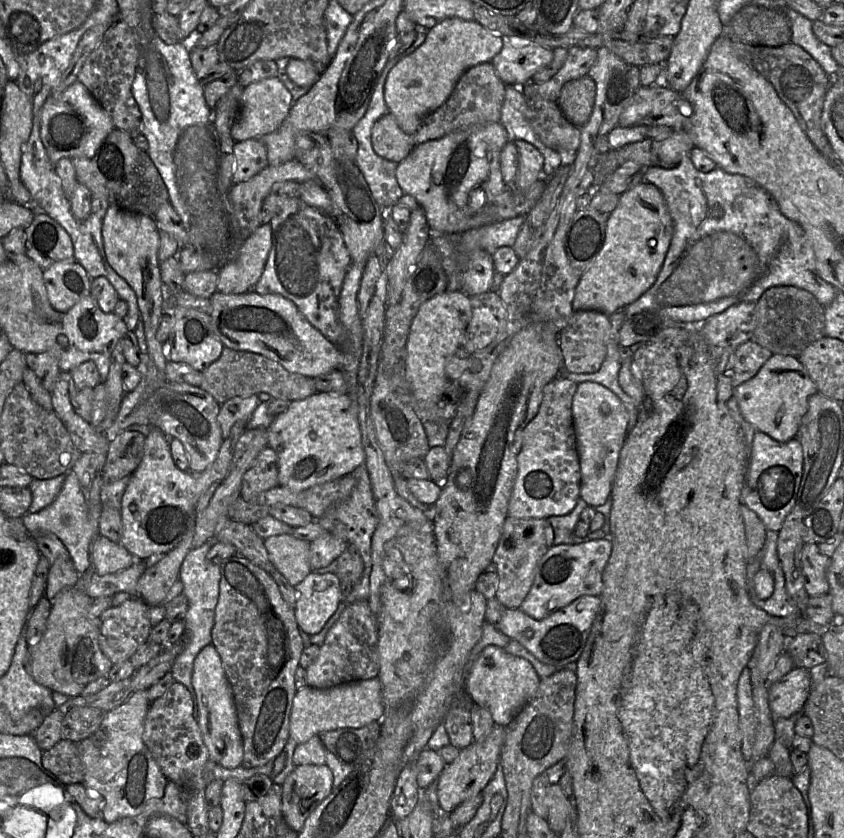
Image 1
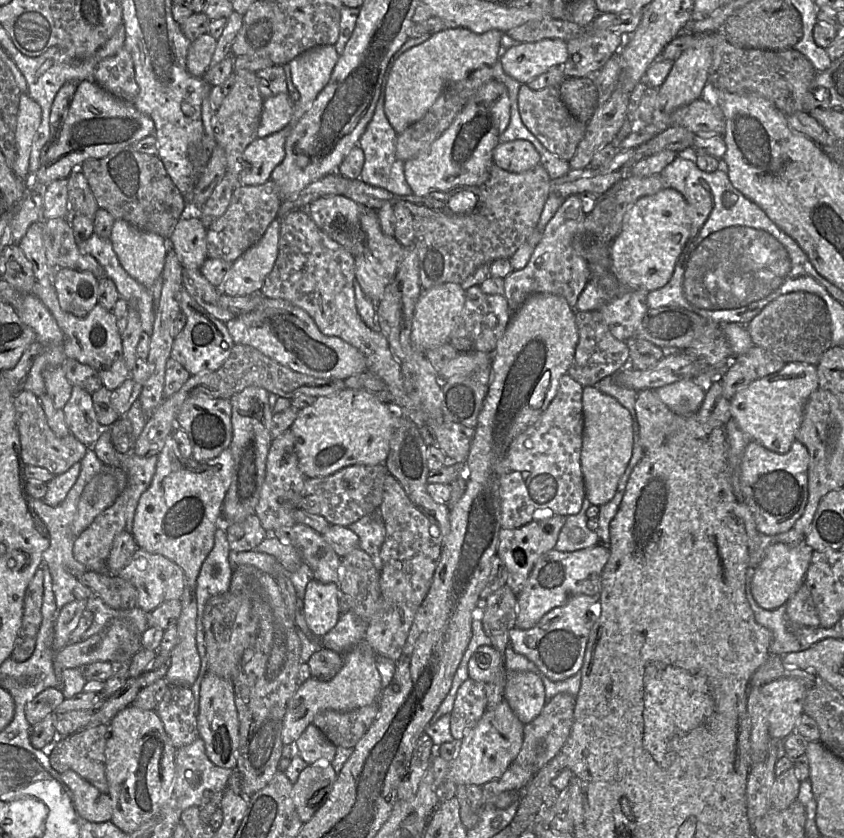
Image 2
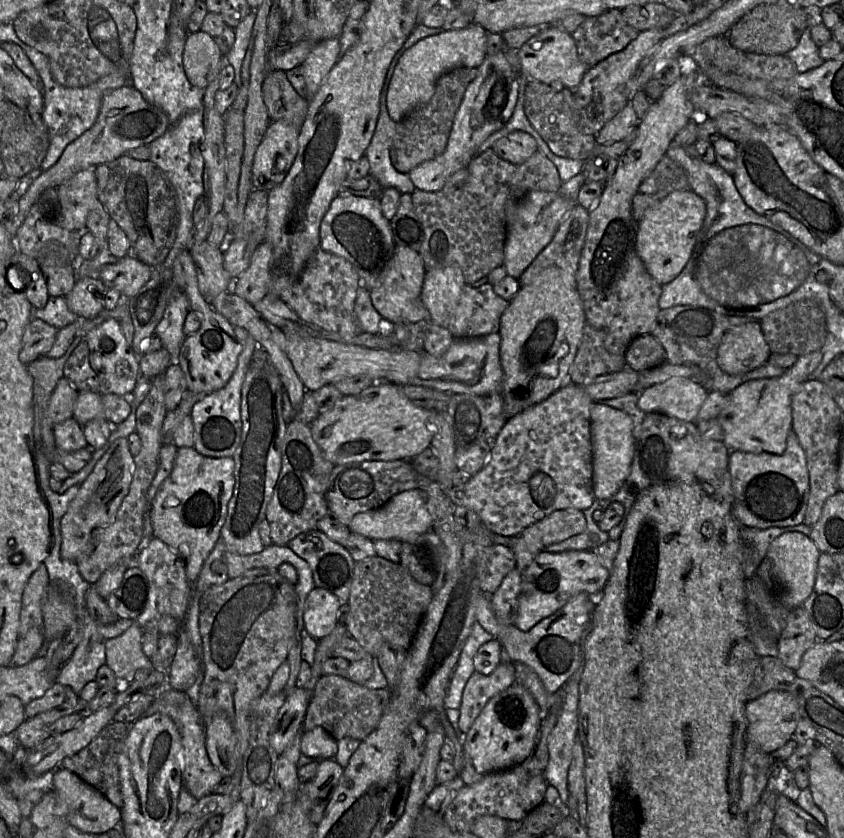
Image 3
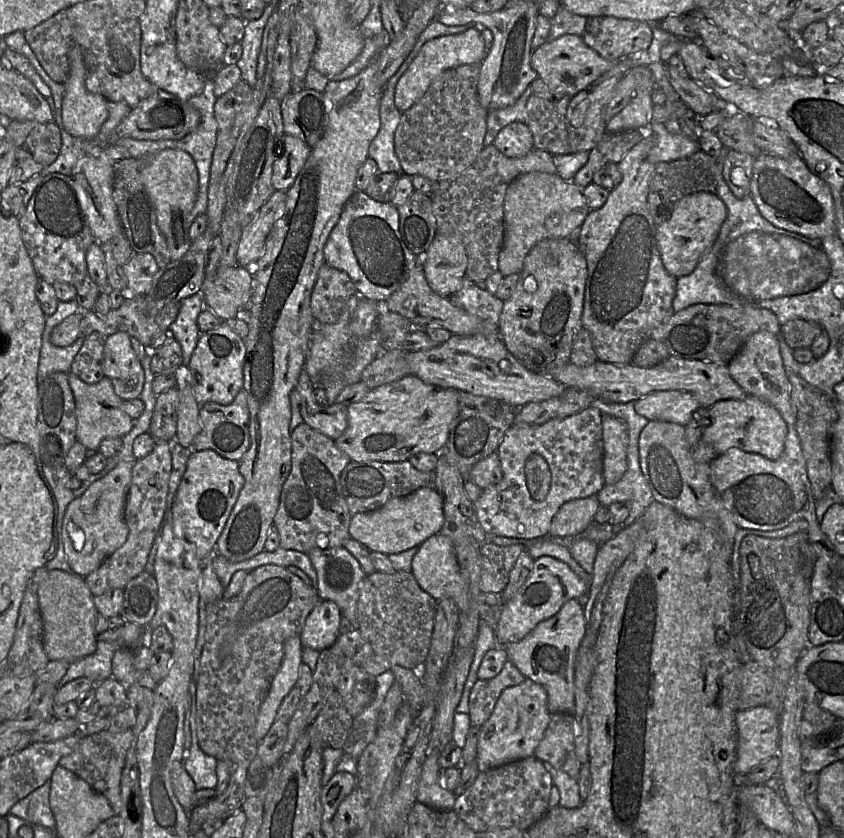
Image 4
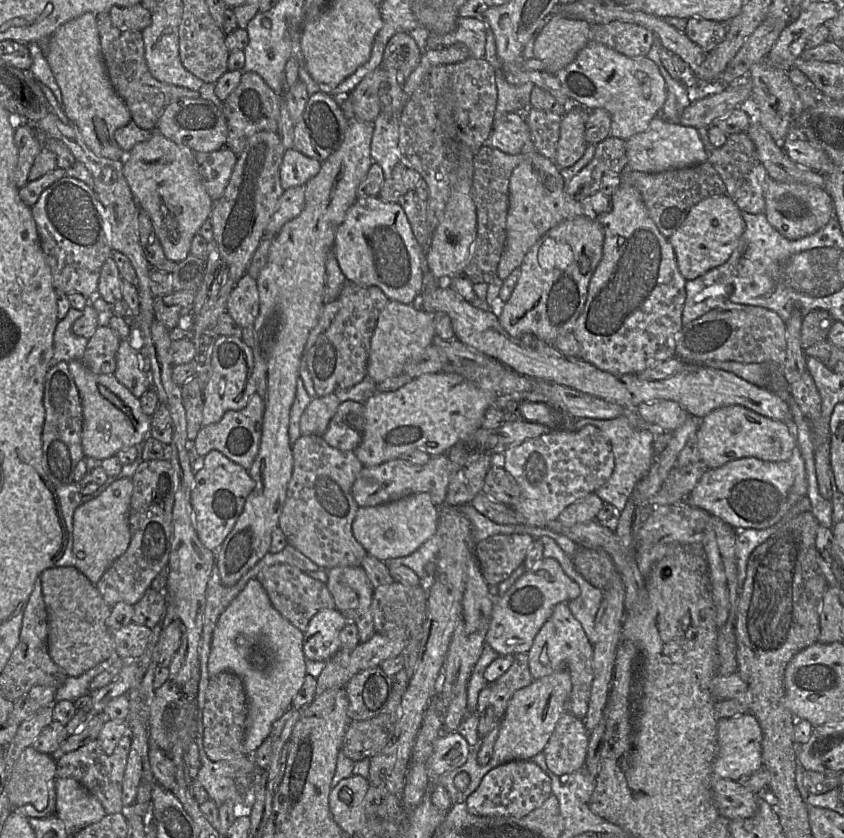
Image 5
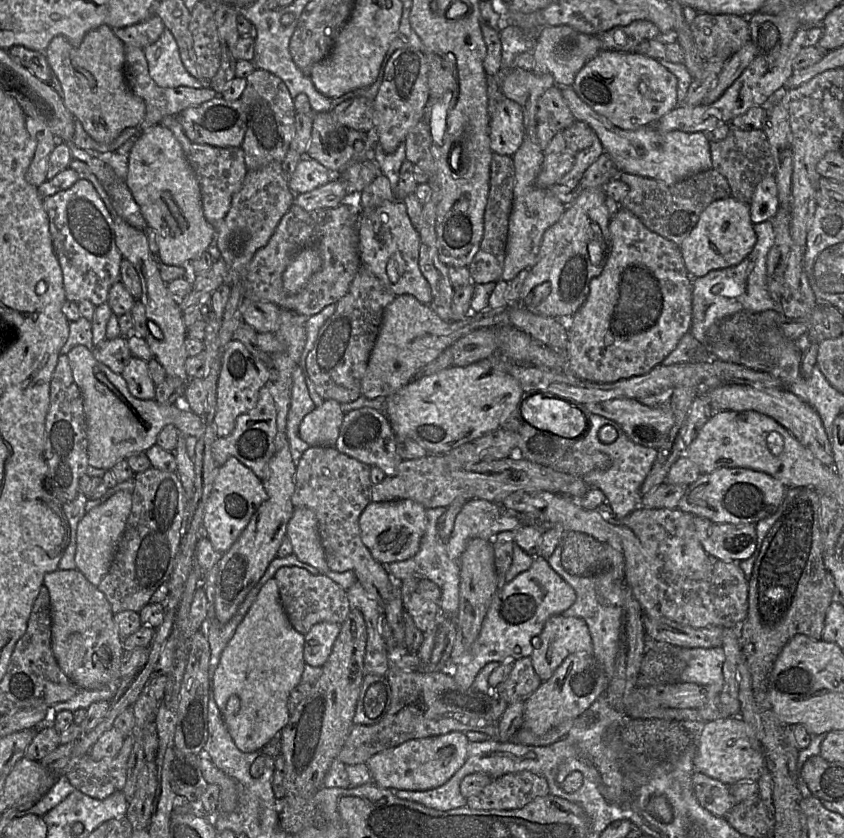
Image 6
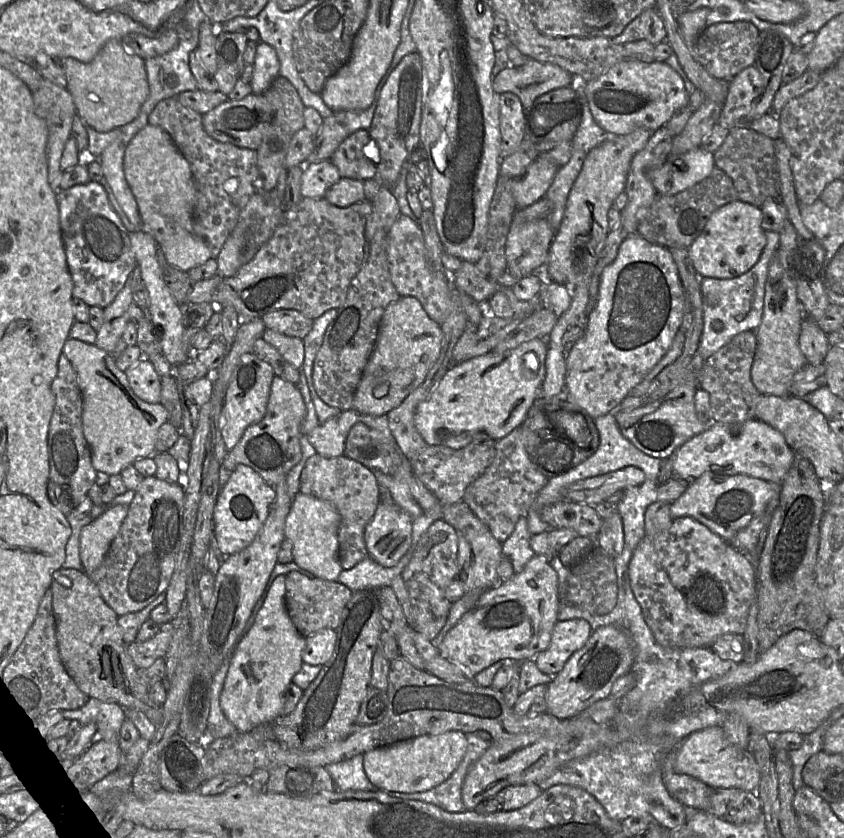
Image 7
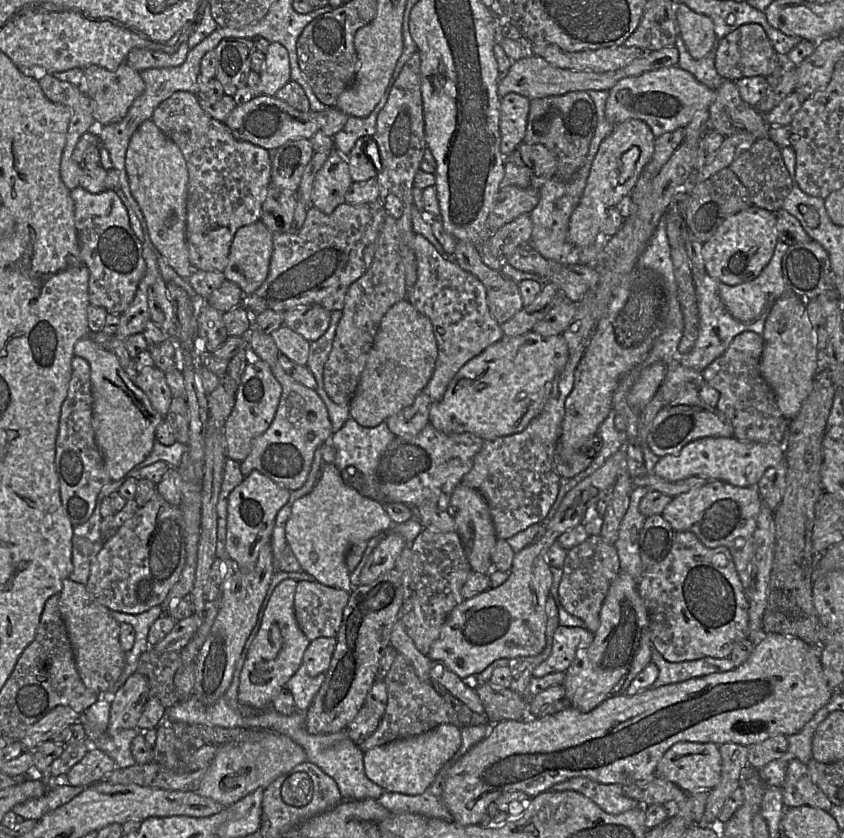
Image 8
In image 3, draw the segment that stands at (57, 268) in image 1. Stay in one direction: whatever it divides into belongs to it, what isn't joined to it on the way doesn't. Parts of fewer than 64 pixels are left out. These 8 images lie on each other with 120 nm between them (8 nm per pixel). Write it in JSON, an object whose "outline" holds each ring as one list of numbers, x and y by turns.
{"outline":[[97,278,77,279,73,289,64,296,68,308,78,317,94,317,104,308,108,287]]}

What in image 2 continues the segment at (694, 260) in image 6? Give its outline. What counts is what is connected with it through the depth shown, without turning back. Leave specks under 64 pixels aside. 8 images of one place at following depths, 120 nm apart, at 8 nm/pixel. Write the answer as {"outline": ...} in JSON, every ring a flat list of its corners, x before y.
{"outline":[[673,188,644,196,625,213,610,249,610,269,621,286,651,292,673,275,676,262,689,238,690,220,684,197]]}

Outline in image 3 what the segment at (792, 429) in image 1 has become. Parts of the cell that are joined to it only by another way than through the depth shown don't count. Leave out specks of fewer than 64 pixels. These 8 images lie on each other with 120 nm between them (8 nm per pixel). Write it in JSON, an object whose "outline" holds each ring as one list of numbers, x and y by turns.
{"outline":[[821,350,799,356,795,364,781,376,751,380,729,392,728,401,717,416,726,447,730,451,783,454,792,429,792,397,808,380,821,359]]}

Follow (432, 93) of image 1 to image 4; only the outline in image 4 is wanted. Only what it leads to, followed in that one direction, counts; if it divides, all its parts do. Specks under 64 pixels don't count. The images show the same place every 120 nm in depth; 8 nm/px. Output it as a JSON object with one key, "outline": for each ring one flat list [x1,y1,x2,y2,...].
{"outline":[[476,26,459,34,441,36,427,41,396,84,394,96,396,107,400,112,408,110,424,95,433,80,443,71,465,64,481,64,485,56,485,43,481,30]]}

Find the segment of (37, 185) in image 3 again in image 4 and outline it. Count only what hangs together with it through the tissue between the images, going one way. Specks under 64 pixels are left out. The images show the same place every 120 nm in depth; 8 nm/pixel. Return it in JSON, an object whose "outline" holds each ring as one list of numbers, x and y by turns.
{"outline":[[159,90,131,109,130,113,115,128,114,141,126,137,136,140,178,140,194,131,200,121,199,111,191,106,188,101,183,101,173,94]]}

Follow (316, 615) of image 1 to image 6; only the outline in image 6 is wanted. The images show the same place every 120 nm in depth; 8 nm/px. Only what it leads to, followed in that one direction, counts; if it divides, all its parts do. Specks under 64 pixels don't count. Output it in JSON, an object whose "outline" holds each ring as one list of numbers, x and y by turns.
{"outline":[[330,622,317,623,304,635,304,662,313,667,323,667,328,660,341,625]]}

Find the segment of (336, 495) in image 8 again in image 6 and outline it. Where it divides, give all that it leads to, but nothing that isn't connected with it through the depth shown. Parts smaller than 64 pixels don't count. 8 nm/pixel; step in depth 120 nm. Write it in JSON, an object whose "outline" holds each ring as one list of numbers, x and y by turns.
{"outline":[[306,507,295,508,286,535,292,543,293,553,301,562,320,572,331,571,319,536,317,517,312,510]]}

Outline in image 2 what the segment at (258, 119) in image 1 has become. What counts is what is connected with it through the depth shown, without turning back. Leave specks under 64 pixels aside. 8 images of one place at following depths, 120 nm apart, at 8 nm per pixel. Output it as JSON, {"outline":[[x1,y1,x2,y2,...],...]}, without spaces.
{"outline":[[280,93,263,100,257,137,263,138,283,129,290,121,294,101,289,93]]}

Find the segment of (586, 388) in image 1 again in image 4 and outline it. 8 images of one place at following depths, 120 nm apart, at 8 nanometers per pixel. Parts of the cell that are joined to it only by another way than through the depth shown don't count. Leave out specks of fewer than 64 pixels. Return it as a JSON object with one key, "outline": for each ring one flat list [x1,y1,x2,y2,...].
{"outline":[[602,415,604,483,618,482,627,470,628,432,624,421]]}

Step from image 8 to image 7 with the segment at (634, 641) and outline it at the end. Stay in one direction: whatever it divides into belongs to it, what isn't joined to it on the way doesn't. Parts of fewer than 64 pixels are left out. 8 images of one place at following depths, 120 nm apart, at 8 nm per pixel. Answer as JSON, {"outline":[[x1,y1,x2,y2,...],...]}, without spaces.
{"outline":[[617,626,600,627,547,684,546,713,558,719,569,719,597,701,611,697,613,684,631,671,633,662,634,645,630,636]]}

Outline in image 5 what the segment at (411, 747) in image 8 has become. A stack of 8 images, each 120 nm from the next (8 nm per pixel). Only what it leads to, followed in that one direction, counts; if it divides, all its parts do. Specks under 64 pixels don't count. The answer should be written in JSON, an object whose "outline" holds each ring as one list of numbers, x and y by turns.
{"outline":[[456,731,439,735,427,761,429,776,439,777,459,768,467,761,469,753,470,746]]}

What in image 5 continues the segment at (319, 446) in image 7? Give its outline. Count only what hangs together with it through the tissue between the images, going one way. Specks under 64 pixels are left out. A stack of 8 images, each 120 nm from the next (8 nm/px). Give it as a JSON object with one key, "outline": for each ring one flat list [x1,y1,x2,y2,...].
{"outline":[[335,393,314,398,301,416,302,435,323,436,339,405,340,401]]}

